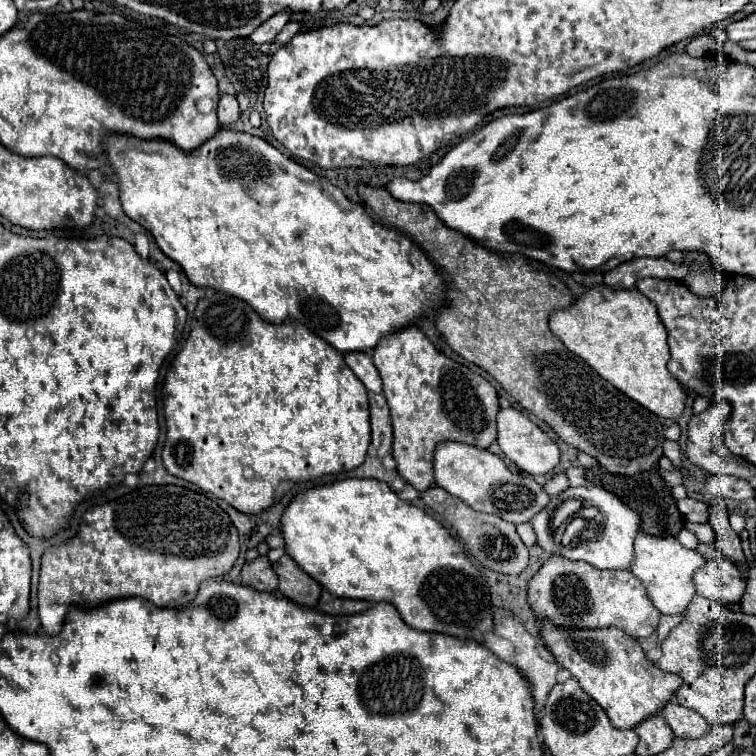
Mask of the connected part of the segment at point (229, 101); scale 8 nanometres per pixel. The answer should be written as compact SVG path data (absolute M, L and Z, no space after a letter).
M221 94L219 98L219 106L217 106L217 118L223 126L231 124L231 122L237 122L239 118L239 104L237 104L237 98L231 96L231 94Z

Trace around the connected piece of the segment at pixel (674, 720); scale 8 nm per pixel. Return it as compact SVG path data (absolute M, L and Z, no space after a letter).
M667 702L661 714L673 734L679 738L699 738L709 730L709 724L693 708L685 708L677 702Z

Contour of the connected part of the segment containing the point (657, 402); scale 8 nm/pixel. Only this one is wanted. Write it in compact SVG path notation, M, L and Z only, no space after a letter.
M593 284L579 300L549 316L549 328L561 342L609 384L661 418L677 418L685 406L685 388L667 372L669 346L655 304L639 290L613 290Z

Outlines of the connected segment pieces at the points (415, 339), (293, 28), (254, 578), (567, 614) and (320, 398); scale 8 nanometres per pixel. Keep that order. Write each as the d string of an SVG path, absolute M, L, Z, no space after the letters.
M403 326L383 336L373 348L373 364L381 374L383 396L391 410L397 472L417 490L427 490L433 482L431 462L437 442L455 440L477 448L489 448L495 442L497 390L477 372L465 366L455 368L449 356L441 354L417 326Z
M289 21L283 30L275 37L274 42L281 45L287 44L291 38L301 29L301 24L296 21Z
M257 556L255 560L245 562L241 568L241 580L245 586L251 586L255 590L263 590L263 592L277 590L277 576L267 556Z
M551 556L531 578L529 604L539 618L547 618L557 626L615 626L633 638L651 636L661 616L647 598L643 584L639 584L629 570L599 570L587 562L571 562L559 556Z
M215 292L215 294L205 296L197 302L189 338L171 362L171 368L165 374L165 384L163 384L161 394L163 394L163 410L165 410L165 420L167 420L167 440L163 446L163 464L165 464L167 472L199 486L205 492L215 494L217 498L229 502L239 512L247 512L247 514L259 514L261 510L269 508L271 504L275 504L281 498L281 494L285 494L297 482L311 480L311 478L323 476L323 474L337 474L337 472L357 468L359 464L363 464L367 446L371 440L367 390L361 386L359 378L355 378L355 374L351 374L349 366L343 362L343 354L337 352L327 342L323 342L323 338L319 338L317 334L307 330L303 324L265 322L247 302L227 296L223 292Z

